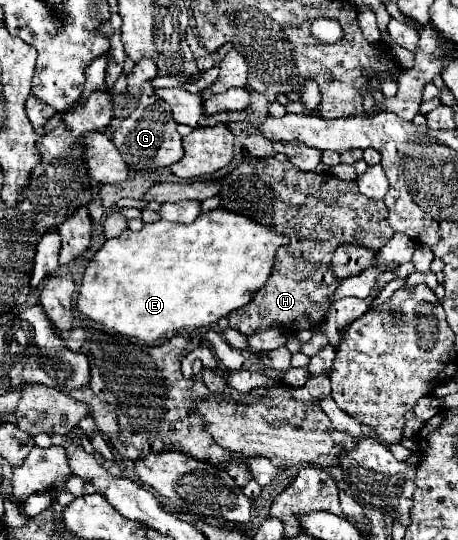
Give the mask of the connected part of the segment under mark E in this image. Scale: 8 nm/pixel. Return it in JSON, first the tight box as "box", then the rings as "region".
{"box":[77,207,289,345],"region":[[[217,207],[201,213],[193,223],[169,223],[155,221],[145,225],[139,233],[125,231],[117,239],[107,239],[103,247],[87,263],[81,293],[77,297],[77,309],[101,323],[105,329],[117,331],[127,337],[135,337],[153,345],[161,335],[179,331],[183,327],[209,327],[231,311],[241,309],[253,301],[253,295],[267,283],[275,251],[287,245],[289,239],[257,223],[245,215]]]}

